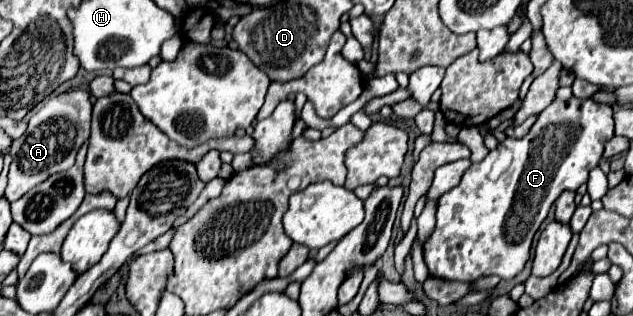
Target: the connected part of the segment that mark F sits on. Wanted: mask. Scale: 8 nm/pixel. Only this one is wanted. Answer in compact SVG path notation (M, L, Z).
M554 100L538 114L538 120L524 138L506 138L482 162L472 164L460 184L438 200L436 228L424 242L424 262L432 278L474 282L484 276L514 278L530 258L530 246L540 224L546 220L550 206L564 192L576 192L588 182L588 174L598 166L604 144L614 136L612 106L594 100Z

